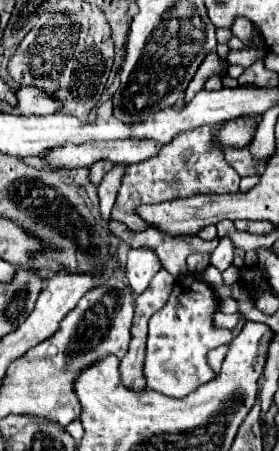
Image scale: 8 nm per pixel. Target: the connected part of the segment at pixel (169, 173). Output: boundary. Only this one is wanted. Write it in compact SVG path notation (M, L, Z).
M201 126L199 130L189 130L165 144L159 156L145 160L141 164L131 164L125 170L123 184L119 188L110 220L123 222L131 230L147 230L149 226L133 212L139 204L165 202L189 194L227 194L239 190L239 174L225 162L223 154L211 144L211 128Z

